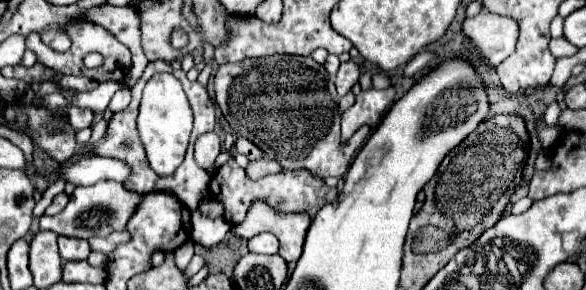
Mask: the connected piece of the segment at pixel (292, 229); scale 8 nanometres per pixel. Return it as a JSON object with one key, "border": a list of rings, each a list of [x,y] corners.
{"border":[[[256,202],[246,220],[232,228],[232,232],[240,238],[252,238],[258,232],[270,232],[280,240],[280,256],[286,262],[298,262],[304,246],[304,238],[308,232],[310,220],[304,214],[278,214],[272,208],[264,206],[264,202]]]}

